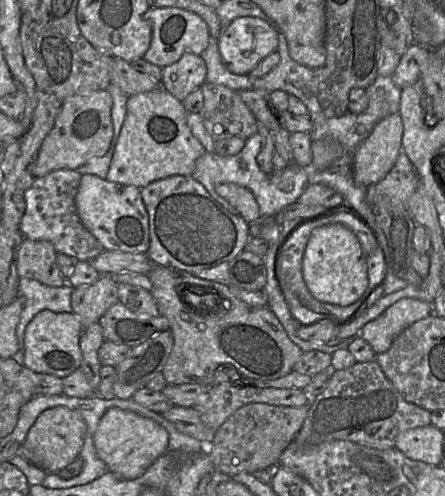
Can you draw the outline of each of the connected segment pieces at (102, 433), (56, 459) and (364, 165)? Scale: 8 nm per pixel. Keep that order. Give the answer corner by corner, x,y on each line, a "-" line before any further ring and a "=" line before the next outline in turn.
116,407
104,413
93,438
97,455
106,464
108,471
126,480
140,477
157,458
169,452
168,440
168,431
160,424
=
55,406
44,410
30,428
20,453
30,464
49,474
58,474
79,457
85,435
86,423
82,416
65,406
=
400,114
389,115
378,122
369,136
358,146
353,156
353,178
357,185
369,187
389,173
402,149
402,129

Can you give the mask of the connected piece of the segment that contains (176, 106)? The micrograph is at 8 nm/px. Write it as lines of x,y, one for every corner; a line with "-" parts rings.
161,86
149,92
130,95
126,104
126,117
120,130
106,180
143,188
153,181
170,176
191,175
196,160
206,150
190,130
186,121
187,114
182,101
176,99

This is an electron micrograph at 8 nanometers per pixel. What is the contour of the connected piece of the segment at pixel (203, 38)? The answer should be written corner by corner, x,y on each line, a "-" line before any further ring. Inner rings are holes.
149,7
145,19
151,23
152,38
143,58
160,68
177,62
183,54
201,55
208,46
210,32
206,22
196,13
176,7

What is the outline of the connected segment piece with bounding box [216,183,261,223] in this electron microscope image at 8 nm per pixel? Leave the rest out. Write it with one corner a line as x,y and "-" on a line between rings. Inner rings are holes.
220,183
216,185
216,192
248,223
256,222
261,218
258,204
249,189
234,183

